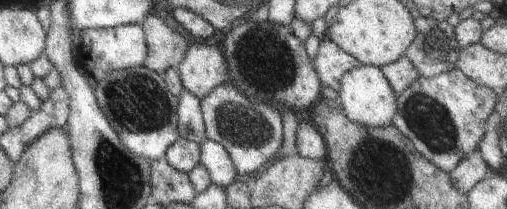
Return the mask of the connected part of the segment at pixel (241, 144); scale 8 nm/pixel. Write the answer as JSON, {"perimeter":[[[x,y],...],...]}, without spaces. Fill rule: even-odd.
{"perimeter":[[[226,80],[203,96],[199,105],[206,138],[224,147],[238,175],[256,171],[279,150],[282,144],[282,109],[248,100]]]}

